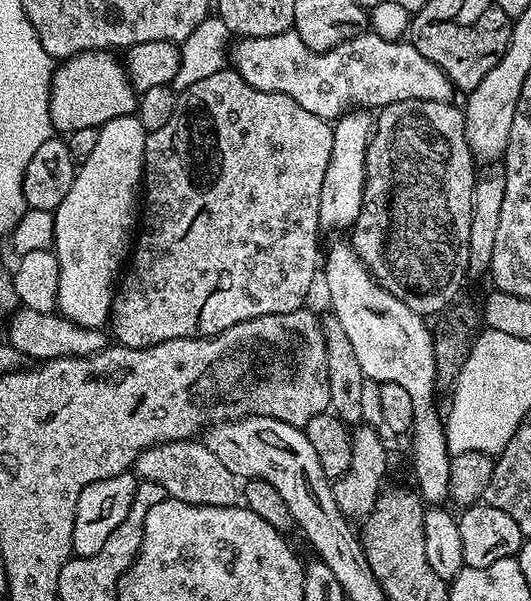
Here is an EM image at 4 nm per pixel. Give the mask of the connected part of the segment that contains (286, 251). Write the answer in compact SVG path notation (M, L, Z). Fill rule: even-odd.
M222 70L210 77L202 78L195 85L187 86L177 96L177 111L174 112L171 122L160 130L148 133L145 137L145 171L143 173L143 211L139 216L139 224L147 231L136 237L131 249L131 255L127 261L127 267L118 283L117 291L113 294L113 310L109 313L108 327L113 328L112 339L118 345L133 348L150 348L159 342L168 340L182 340L183 338L195 338L196 336L218 336L223 330L235 326L239 322L247 322L251 318L259 318L267 314L287 314L299 310L305 303L305 295L313 288L313 279L319 276L319 252L317 256L317 232L319 233L319 190L323 190L323 174L327 170L327 162L331 162L331 142L333 141L333 124L330 121L311 114L311 110L303 110L295 98L287 98L287 94L275 94L267 90L257 90L251 86L236 70Z

